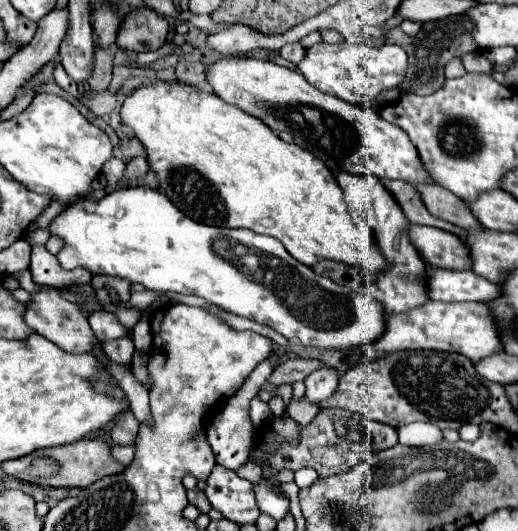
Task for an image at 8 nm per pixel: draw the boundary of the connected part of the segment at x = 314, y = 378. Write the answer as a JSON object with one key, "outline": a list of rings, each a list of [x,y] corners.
{"outline":[[[318,368],[304,380],[306,398],[316,404],[324,398],[330,398],[338,388],[338,380],[340,380],[340,374],[334,368]]]}

